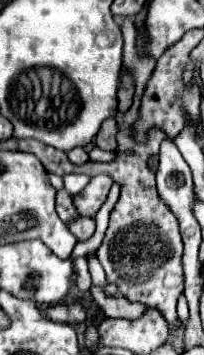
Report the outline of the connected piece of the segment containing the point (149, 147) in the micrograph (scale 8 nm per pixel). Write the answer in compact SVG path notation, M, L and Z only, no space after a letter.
M132 18L125 19L122 26L123 34L123 65L127 68L135 81L135 93L131 108L127 112L115 112L117 122L117 156L113 162L85 162L81 166L73 164L65 152L59 152L51 146L41 144L39 140L33 140L33 154L43 162L43 166L57 174L85 174L85 176L97 176L107 174L113 178L115 184L121 186L119 202L115 204L109 226L105 232L105 238L101 246L97 248L97 258L107 274L109 284L117 284L119 294L127 298L129 302L141 302L145 306L157 308L163 312L165 320L169 324L177 324L177 300L183 294L183 268L181 268L181 256L183 256L183 240L179 232L179 222L175 214L171 214L169 206L163 202L163 198L157 192L155 186L155 170L149 168L149 158L159 156L159 146L163 140L169 140L163 130L151 130L147 144L131 144L131 138L127 136L129 126L137 118L137 108L141 104L141 97L145 90L147 80L151 77L156 66L156 61L151 58L140 58L136 51L137 31Z

